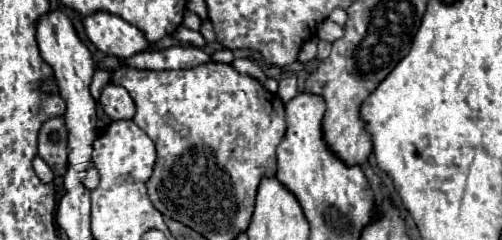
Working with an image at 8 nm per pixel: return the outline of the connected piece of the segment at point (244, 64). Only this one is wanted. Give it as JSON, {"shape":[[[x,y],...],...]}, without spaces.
{"shape":[[[234,59],[234,61],[232,61],[232,67],[234,67],[238,73],[242,73],[242,75],[252,75],[252,77],[256,77],[256,79],[264,81],[262,69],[260,69],[260,67],[256,67],[250,59]]]}

